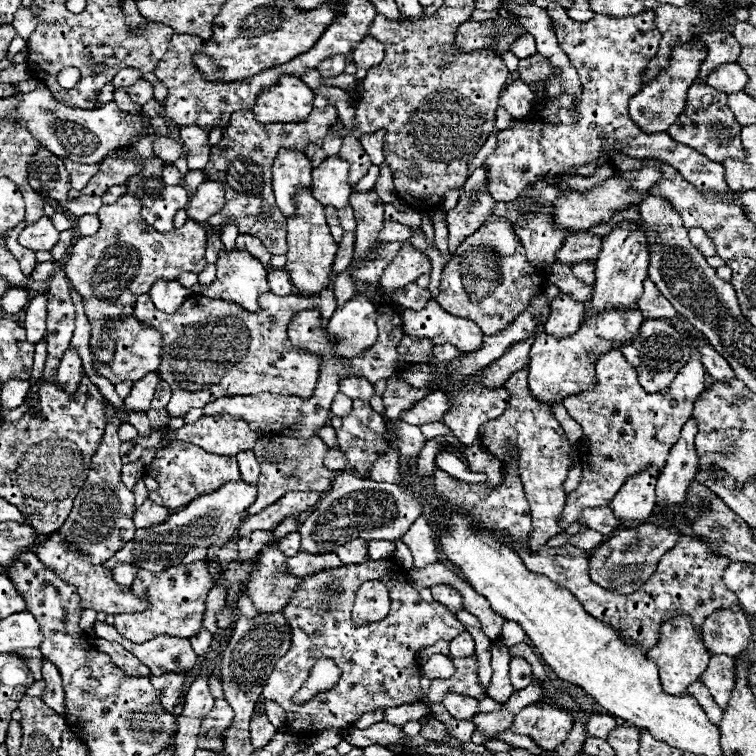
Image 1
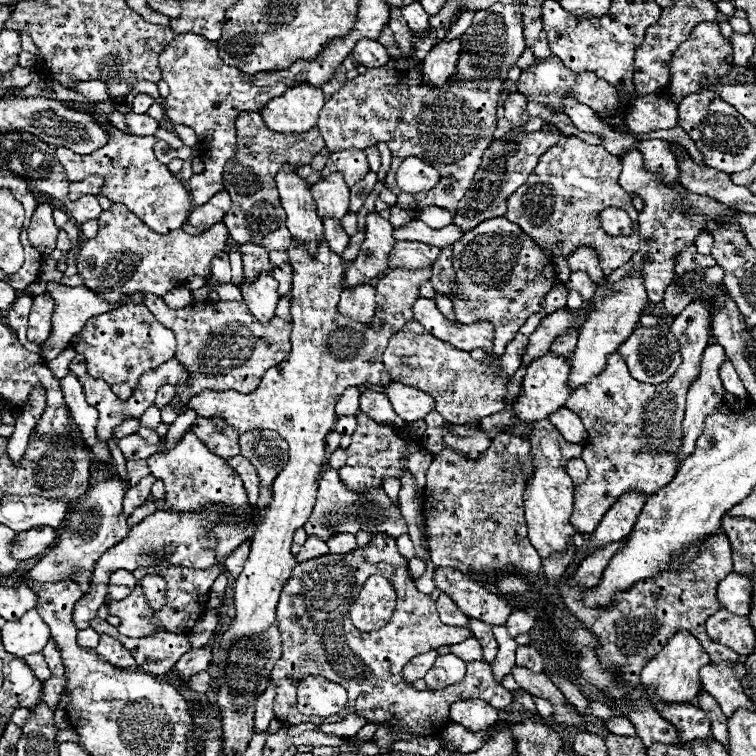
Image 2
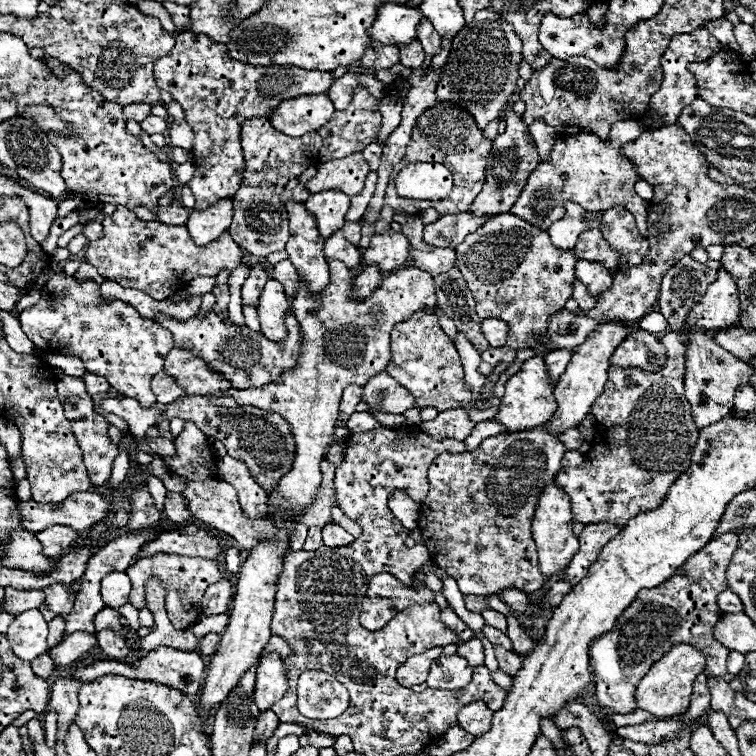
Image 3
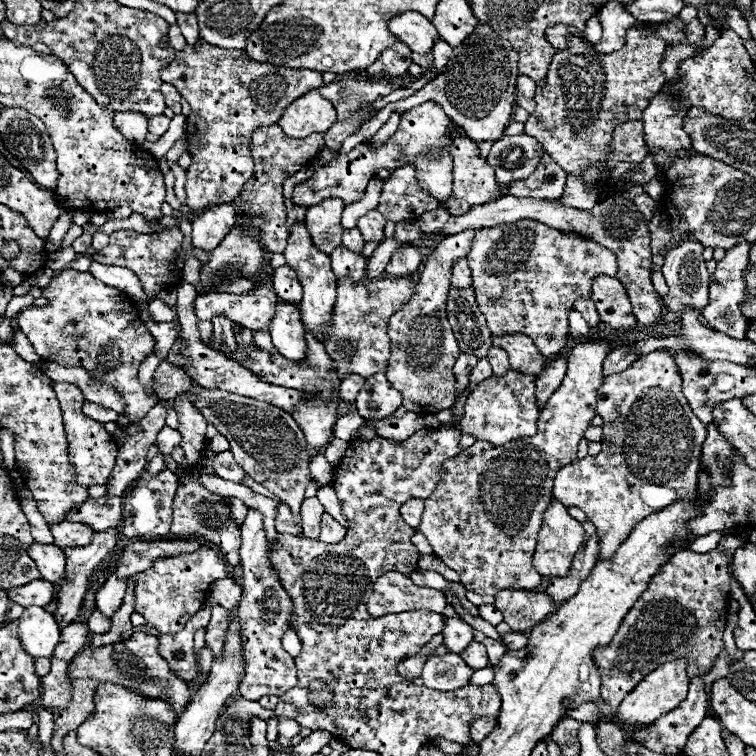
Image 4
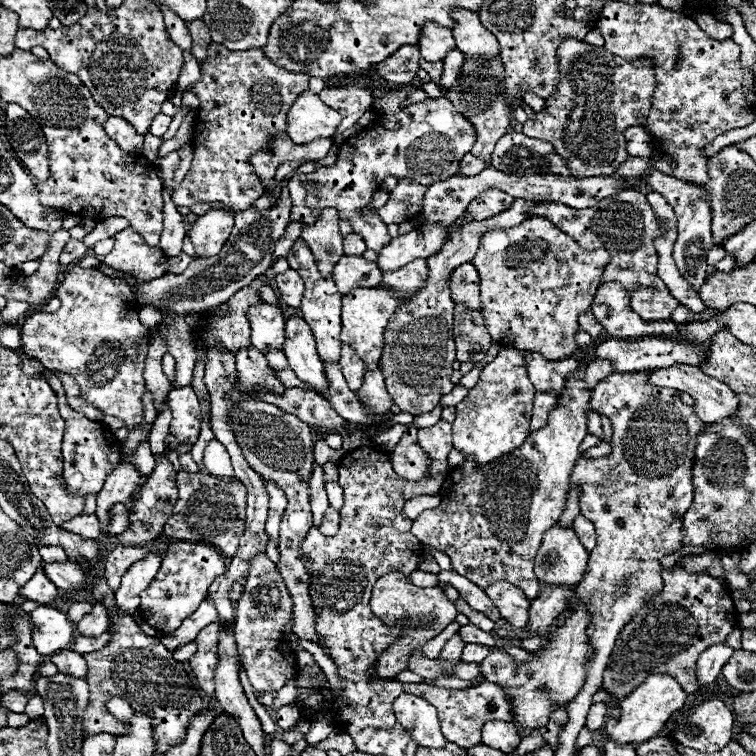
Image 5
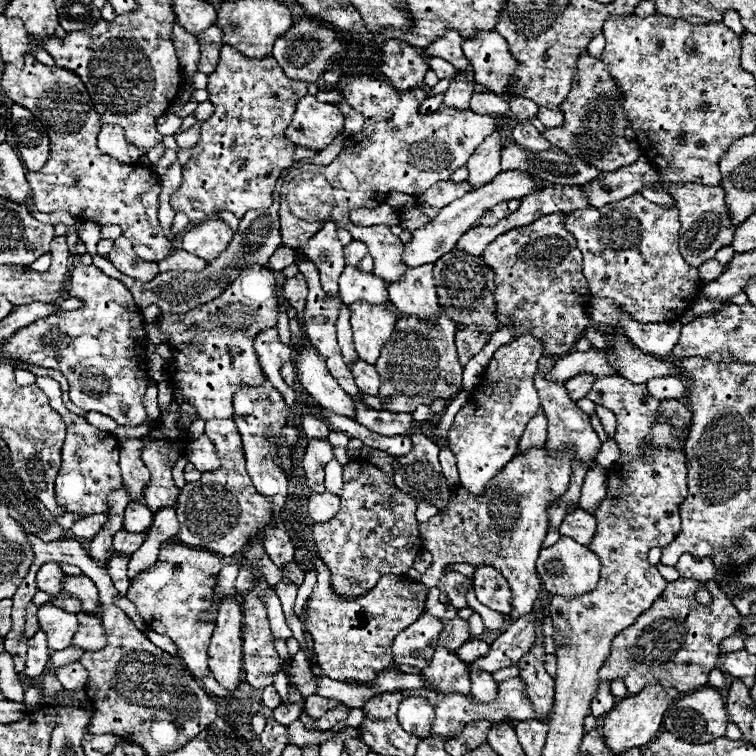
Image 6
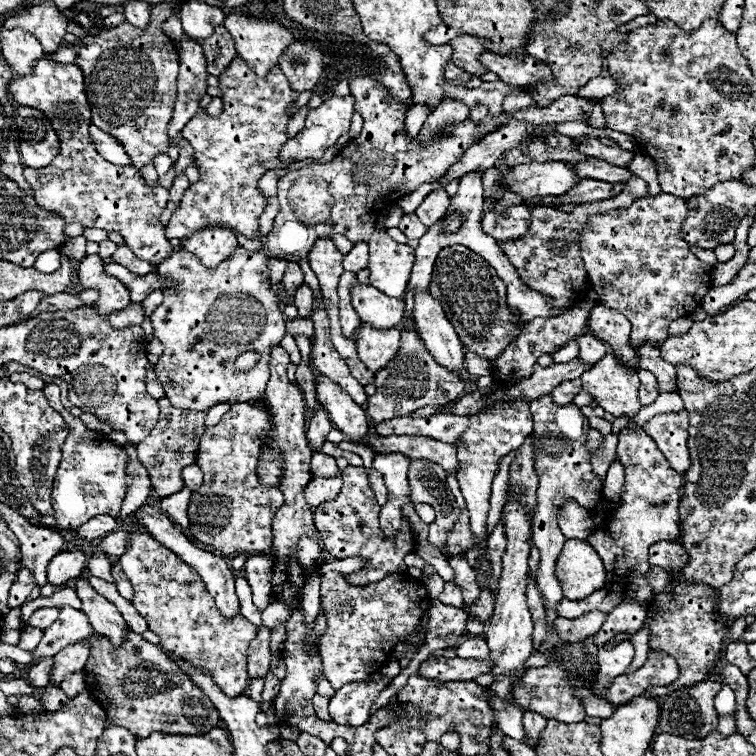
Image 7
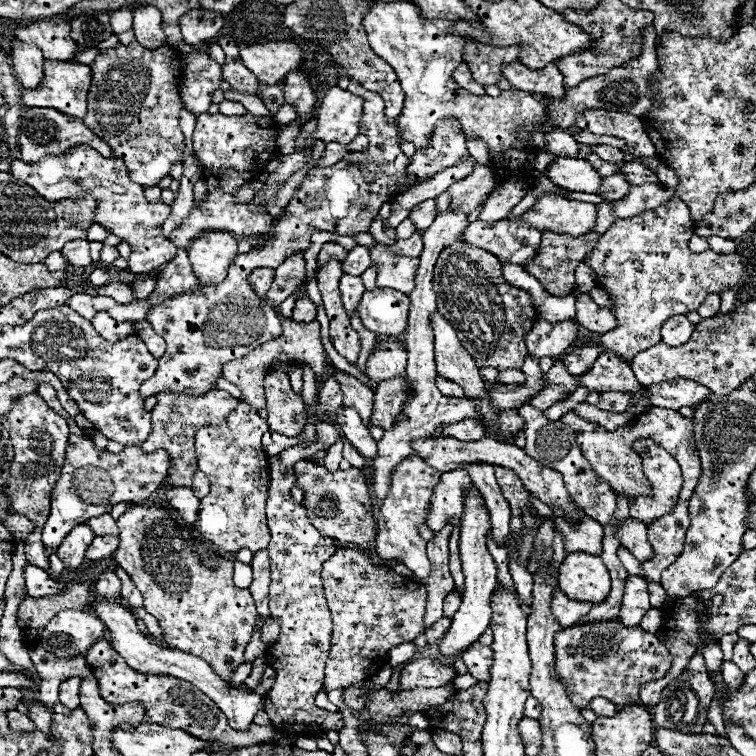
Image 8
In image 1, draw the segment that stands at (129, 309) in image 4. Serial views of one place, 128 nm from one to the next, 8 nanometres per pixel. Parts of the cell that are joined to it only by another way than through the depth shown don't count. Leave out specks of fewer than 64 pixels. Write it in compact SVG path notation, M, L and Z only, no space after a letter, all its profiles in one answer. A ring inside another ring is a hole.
M44 294L34 296L28 302L28 308L24 312L24 328L32 344L44 338L46 334L46 296ZM134 316L120 318L120 320L108 320L104 332L108 332L116 340L116 352L114 352L114 362L104 366L100 362L94 362L96 372L104 378L108 378L112 384L130 380L136 382L144 378L148 372L154 372L160 362L160 350L162 350L162 334L150 326L140 324Z

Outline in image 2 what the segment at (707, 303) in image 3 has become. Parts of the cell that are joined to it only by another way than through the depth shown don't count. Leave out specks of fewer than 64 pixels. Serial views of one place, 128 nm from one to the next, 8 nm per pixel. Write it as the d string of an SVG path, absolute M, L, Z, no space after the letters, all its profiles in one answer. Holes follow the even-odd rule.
M692 302L676 316L674 324L670 326L670 332L678 338L680 352L682 352L682 364L678 366L678 370L674 372L674 376L670 380L656 384L656 386L642 384L630 376L622 356L618 352L614 352L614 354L606 356L606 368L596 378L588 380L578 390L574 390L570 394L570 398L566 400L564 406L582 418L586 432L588 432L588 438L584 442L584 452L580 456L586 462L588 478L580 486L574 488L574 512L570 516L570 524L576 530L582 530L586 534L594 532L594 528L598 526L598 522L602 520L606 510L624 492L640 490L646 496L652 496L656 490L660 490L662 486L672 482L672 478L678 470L676 452L678 452L678 444L682 444L682 420L684 420L686 394L688 394L694 378L698 376L702 352L708 346L708 338L710 338L710 312L708 310L710 310L708 304Z

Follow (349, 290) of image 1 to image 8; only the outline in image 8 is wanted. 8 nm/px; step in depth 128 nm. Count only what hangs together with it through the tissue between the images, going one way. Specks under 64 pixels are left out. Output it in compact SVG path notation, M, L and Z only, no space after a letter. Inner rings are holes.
M432 312L430 314L430 322L432 322L432 328L434 328L434 358L436 358L436 372L446 376L448 380L454 380L456 384L460 384L464 388L464 394L470 396L472 400L482 400L480 404L480 412L482 412L482 420L488 422L488 424L496 424L496 418L498 418L498 412L492 410L492 406L484 400L488 398L486 396L486 384L480 376L480 370L478 366L474 364L474 358L466 352L466 348L462 346L462 342L458 340L454 328L450 326L450 322L438 314L438 312Z

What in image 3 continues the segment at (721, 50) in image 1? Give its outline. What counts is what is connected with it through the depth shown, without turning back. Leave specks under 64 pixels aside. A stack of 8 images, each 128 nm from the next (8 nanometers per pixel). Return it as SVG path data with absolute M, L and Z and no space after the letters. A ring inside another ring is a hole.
M696 28L692 30L690 34L676 34L672 40L670 40L670 46L668 50L664 52L662 56L662 70L664 70L664 80L662 80L662 86L660 90L652 96L650 100L650 108L660 114L660 118L664 120L666 126L674 124L682 112L684 106L688 106L694 98L696 98L696 80L694 76L690 74L688 70L688 64L692 62L704 62L708 58L712 58L716 52L720 50L720 42L704 28Z

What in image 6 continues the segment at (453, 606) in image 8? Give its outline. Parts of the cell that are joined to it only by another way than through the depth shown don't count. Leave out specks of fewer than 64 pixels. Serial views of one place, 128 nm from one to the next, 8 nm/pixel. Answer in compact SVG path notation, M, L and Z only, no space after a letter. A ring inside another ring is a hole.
M448 572L448 574L444 574L440 578L438 588L442 592L446 592L448 598L450 598L450 604L460 610L460 608L468 608L466 594L470 590L470 582L472 580L468 576L464 576L464 574L460 574L460 572Z

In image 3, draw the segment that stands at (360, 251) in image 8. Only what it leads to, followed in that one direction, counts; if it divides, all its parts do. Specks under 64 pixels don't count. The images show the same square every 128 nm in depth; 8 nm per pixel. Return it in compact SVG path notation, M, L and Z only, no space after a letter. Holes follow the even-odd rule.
M346 222L342 226L342 232L344 232L344 236L346 236L348 242L352 242L352 244L360 242L360 224L358 222Z

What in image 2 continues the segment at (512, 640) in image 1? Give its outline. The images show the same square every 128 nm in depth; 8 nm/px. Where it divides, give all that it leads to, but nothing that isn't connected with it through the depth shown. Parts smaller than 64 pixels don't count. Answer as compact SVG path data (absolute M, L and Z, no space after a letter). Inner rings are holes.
M512 612L512 616L506 622L506 630L510 634L510 638L516 638L518 634L528 634L534 626L534 616L526 614L526 612Z

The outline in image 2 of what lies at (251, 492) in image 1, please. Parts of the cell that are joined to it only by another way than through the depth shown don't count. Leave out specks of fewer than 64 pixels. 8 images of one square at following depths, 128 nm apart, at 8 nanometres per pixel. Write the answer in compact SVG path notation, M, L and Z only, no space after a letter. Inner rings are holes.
M212 504L210 508L204 510L194 510L194 512L154 512L142 524L132 526L128 538L114 548L110 548L96 564L90 592L84 594L78 604L74 606L74 624L78 630L84 630L90 626L90 620L96 618L98 608L104 604L106 594L108 594L108 580L110 574L119 569L126 569L133 572L138 568L148 568L148 566L194 566L194 568L208 568L216 564L214 548L216 540L212 538L212 528L224 520L224 516L230 512L230 508L222 508L218 504Z

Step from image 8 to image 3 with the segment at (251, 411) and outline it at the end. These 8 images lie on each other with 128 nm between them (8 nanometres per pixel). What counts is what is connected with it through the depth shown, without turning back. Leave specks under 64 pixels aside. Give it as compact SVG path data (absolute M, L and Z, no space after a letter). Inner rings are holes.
M168 492L166 494L166 502L164 502L164 514L170 522L178 524L178 526L186 526L192 524L194 518L190 516L190 510L186 508L184 498L178 492ZM228 546L224 558L226 558L226 566L228 566L228 570L236 574L236 572L240 570L240 566L242 566L242 554L240 554L240 550L234 548L234 546Z

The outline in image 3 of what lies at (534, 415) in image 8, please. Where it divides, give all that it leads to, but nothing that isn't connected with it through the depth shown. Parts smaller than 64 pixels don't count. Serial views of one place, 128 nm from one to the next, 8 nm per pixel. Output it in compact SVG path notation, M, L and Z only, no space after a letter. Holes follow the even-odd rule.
M486 318L482 324L482 334L488 340L488 344L492 348L502 348L506 344L506 336L508 336L508 326L502 320L496 318Z

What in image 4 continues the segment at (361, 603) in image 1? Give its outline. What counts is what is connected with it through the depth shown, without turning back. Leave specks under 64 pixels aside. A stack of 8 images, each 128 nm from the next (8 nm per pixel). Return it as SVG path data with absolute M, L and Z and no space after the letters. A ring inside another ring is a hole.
M386 572L374 582L374 592L367 602L370 616L378 618L414 608L442 614L446 608L446 598L440 590L412 584L412 580L400 572Z

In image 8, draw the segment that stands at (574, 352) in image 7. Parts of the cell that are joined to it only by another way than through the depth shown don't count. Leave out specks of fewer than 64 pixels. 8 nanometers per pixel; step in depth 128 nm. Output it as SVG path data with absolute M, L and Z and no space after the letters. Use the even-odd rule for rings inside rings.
M558 360L552 368L550 368L550 372L546 372L546 386L550 386L550 384L560 384L560 386L566 386L566 388L570 388L572 392L580 386L578 384L578 380L576 378L572 378L564 368L566 366L562 366L564 362L562 360Z

